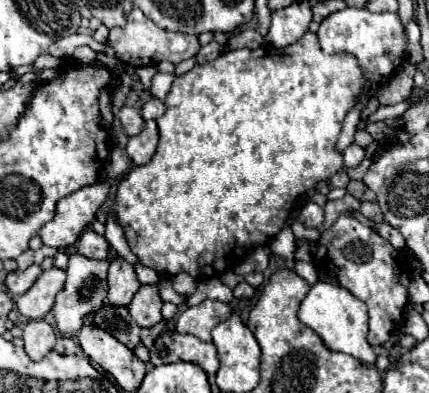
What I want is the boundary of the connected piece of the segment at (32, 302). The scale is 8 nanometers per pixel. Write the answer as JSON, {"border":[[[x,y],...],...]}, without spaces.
{"border":[[[54,266],[50,270],[44,270],[42,276],[34,282],[34,286],[16,298],[18,312],[30,320],[44,318],[52,310],[54,298],[64,288],[64,282],[66,282],[64,270]]]}

